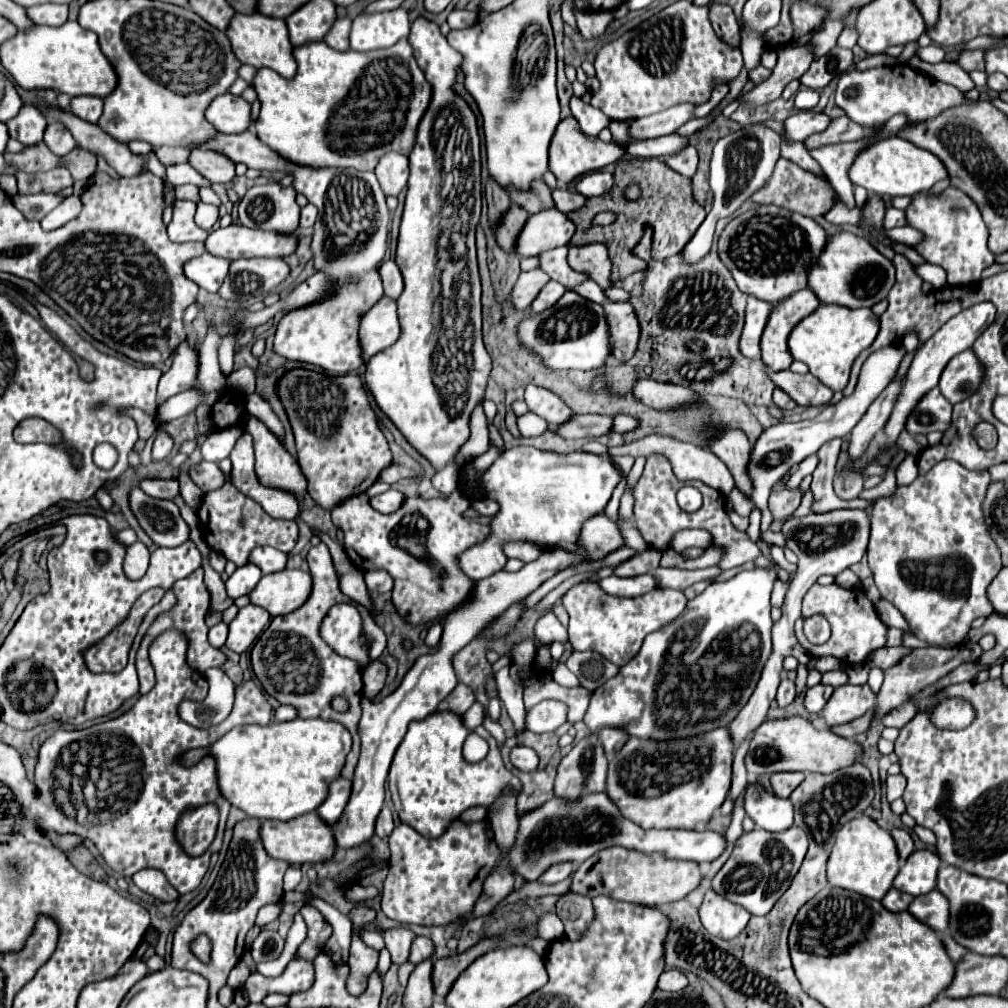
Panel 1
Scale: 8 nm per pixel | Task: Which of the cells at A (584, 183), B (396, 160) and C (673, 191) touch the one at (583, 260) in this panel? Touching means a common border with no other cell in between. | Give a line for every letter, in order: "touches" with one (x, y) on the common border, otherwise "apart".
A: apart
B: apart
C: touches (607, 253)

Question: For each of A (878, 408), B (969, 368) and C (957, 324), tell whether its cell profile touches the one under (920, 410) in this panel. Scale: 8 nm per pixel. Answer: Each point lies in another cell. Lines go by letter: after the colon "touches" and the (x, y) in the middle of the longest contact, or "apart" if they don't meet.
A: apart
B: touches (944, 396)
C: touches (916, 404)

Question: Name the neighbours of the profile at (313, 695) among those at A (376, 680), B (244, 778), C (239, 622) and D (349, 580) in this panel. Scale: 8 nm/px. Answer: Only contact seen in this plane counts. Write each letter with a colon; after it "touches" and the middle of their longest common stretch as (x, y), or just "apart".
A: touches (363, 681)
B: touches (338, 722)
C: touches (261, 632)
D: touches (336, 571)

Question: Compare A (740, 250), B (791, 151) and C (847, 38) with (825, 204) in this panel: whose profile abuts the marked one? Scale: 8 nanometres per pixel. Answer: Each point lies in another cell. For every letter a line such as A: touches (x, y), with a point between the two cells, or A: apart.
A: touches (785, 208)
B: touches (807, 170)
C: apart

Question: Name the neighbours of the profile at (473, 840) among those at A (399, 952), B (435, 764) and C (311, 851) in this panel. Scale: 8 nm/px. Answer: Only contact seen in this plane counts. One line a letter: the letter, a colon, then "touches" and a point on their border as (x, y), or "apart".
A: touches (403, 924)
B: touches (424, 835)
C: apart

